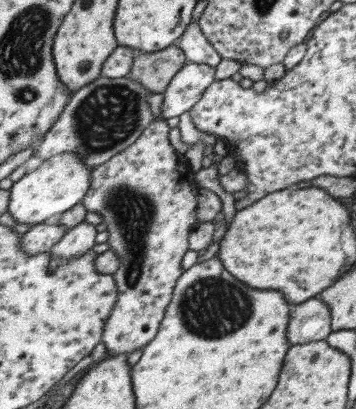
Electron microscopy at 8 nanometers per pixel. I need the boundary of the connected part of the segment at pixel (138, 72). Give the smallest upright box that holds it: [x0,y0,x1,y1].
[128,45,187,93]

